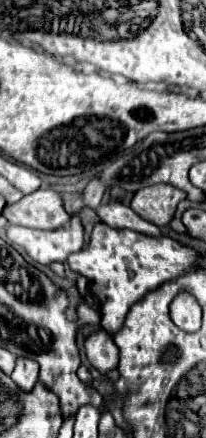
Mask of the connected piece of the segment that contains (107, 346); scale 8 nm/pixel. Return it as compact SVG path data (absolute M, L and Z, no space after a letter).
M103 329L91 333L84 342L85 352L89 363L101 371L101 373L107 373L109 369L115 369L117 367L117 345L113 343L111 335Z

